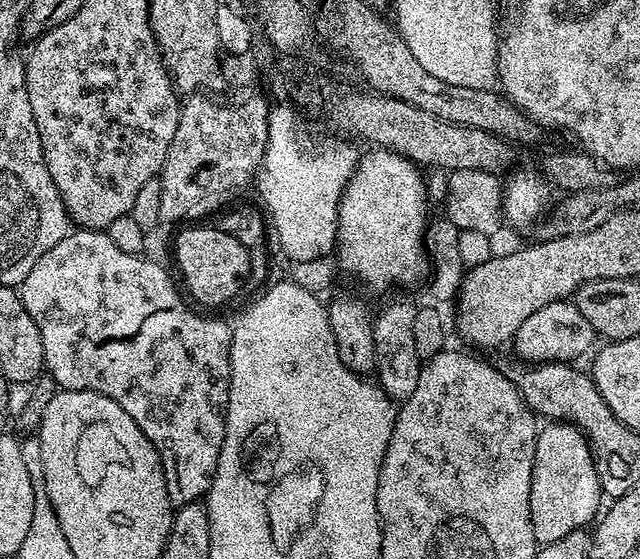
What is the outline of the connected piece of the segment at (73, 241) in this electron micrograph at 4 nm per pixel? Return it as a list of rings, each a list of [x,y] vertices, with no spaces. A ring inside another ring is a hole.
[[[74,229],[69,235],[64,236],[24,277],[20,284],[20,294],[24,301],[24,309],[32,316],[32,321],[36,321],[36,329],[40,329],[40,341],[44,341],[44,357],[46,358],[45,370],[49,378],[63,391],[95,391],[104,397],[112,397],[140,425],[144,437],[152,441],[152,445],[162,456],[162,468],[166,478],[166,492],[171,504],[175,508],[183,507],[189,503],[196,503],[205,500],[210,493],[210,486],[216,473],[216,465],[220,457],[220,449],[224,445],[224,433],[226,432],[226,402],[230,392],[230,342],[232,341],[232,327],[229,322],[222,319],[205,319],[202,315],[197,315],[193,311],[193,306],[186,307],[187,300],[183,292],[174,288],[174,283],[170,280],[170,275],[158,263],[146,259],[145,254],[133,255],[124,253],[106,235],[105,230],[91,231],[89,229]]]

